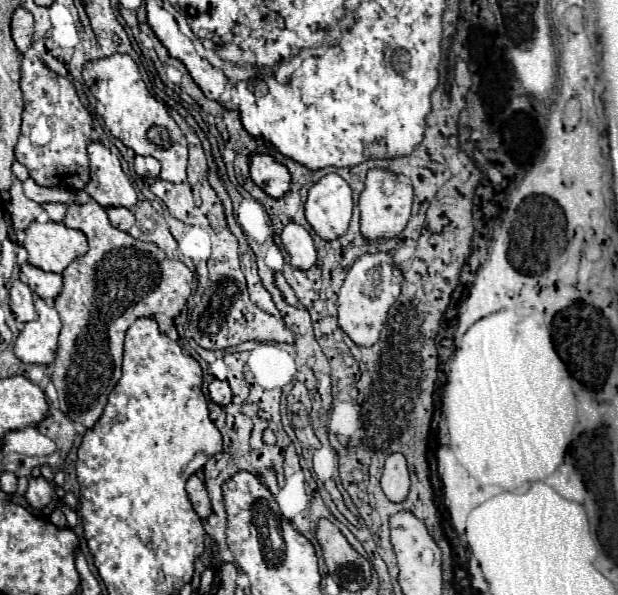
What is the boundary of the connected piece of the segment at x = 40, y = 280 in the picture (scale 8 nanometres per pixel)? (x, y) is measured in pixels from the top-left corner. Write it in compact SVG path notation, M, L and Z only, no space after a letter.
M25 262L25 264L21 266L21 272L25 274L29 288L31 288L37 296L41 296L43 300L55 298L55 296L61 292L61 288L63 288L61 274L41 272L41 268L33 268L29 262Z

